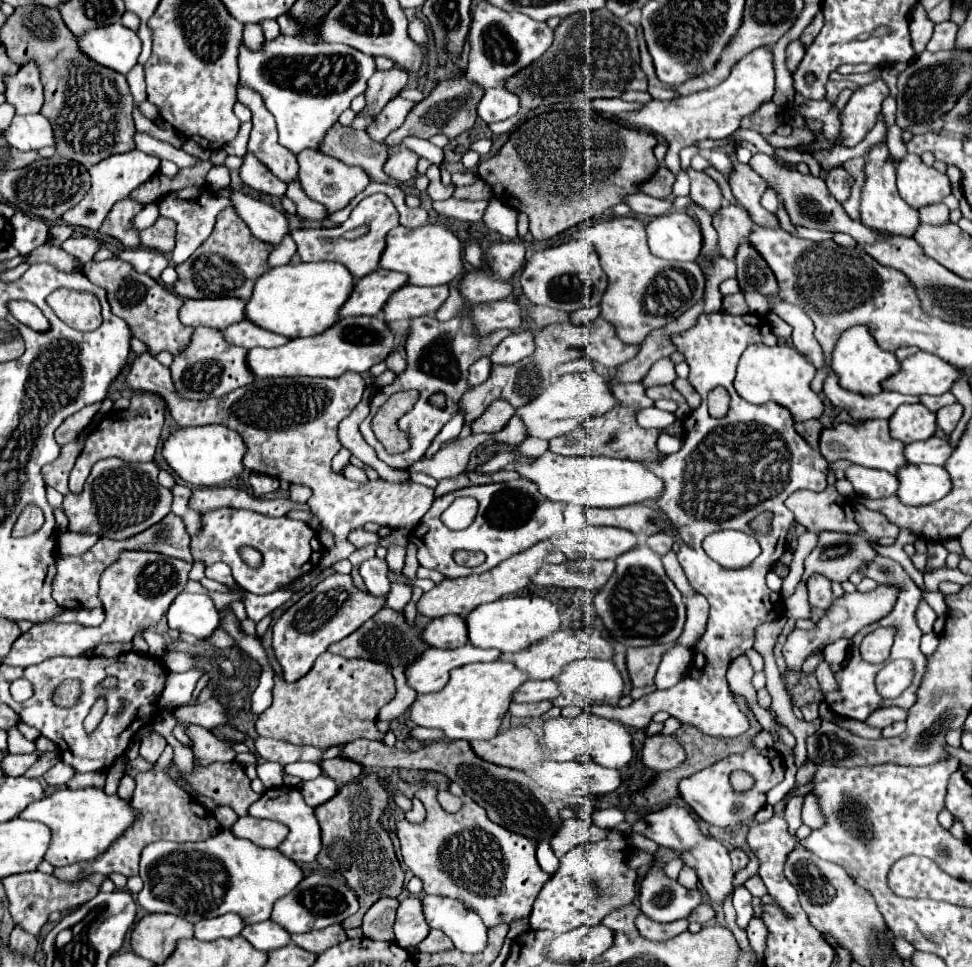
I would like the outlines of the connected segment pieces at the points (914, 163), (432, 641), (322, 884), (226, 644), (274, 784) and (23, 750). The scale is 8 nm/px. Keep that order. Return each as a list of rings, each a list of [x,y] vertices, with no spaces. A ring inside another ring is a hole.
[[[908,154],[904,160],[900,160],[896,176],[900,198],[914,210],[938,204],[950,194],[948,176],[934,170],[932,166],[926,166],[914,154]]]
[[[440,616],[434,618],[426,628],[424,628],[424,640],[426,644],[434,648],[458,648],[468,642],[468,628],[466,620],[460,616]]]
[[[312,874],[290,892],[290,896],[284,896],[274,904],[274,916],[272,920],[282,924],[288,932],[310,932],[310,930],[320,930],[332,924],[340,924],[348,916],[352,916],[358,910],[358,898],[354,890],[348,888],[348,884],[342,878],[336,876],[322,876],[322,874]]]
[[[218,628],[210,638],[208,638],[210,642],[212,642],[212,646],[216,646],[216,648],[230,648],[230,646],[236,646],[236,642],[222,630],[222,628]]]
[[[260,762],[258,764],[258,778],[266,788],[278,788],[282,786],[284,766],[280,762]]]
[[[12,728],[8,732],[8,752],[10,754],[34,754],[36,752],[36,746],[34,746],[34,742],[28,742],[18,732],[18,728]]]

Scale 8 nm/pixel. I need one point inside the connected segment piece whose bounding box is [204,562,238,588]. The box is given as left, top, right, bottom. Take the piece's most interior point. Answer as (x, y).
(219, 571)

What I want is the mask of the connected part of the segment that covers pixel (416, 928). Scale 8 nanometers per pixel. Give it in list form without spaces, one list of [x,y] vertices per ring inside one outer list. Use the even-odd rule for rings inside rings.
[[[408,896],[400,902],[396,916],[396,944],[402,948],[418,946],[430,932],[424,918],[422,900],[418,896]]]

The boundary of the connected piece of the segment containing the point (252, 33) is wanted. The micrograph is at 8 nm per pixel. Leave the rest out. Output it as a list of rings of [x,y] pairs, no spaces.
[[[248,24],[248,26],[244,28],[242,44],[244,44],[248,50],[260,50],[260,48],[264,46],[264,34],[262,34],[260,24]]]

